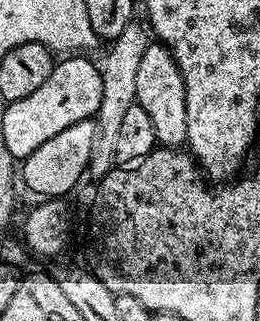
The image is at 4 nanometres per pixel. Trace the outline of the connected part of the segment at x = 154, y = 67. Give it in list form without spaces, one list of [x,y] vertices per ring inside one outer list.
[[[161,42],[147,43],[136,69],[136,103],[152,118],[154,139],[163,148],[181,149],[186,144],[188,122],[186,121],[186,91],[184,78],[166,45]]]

